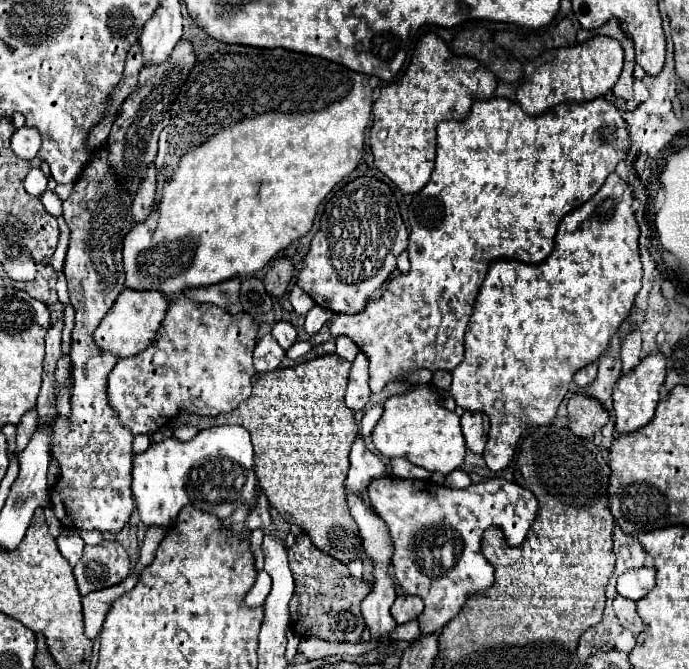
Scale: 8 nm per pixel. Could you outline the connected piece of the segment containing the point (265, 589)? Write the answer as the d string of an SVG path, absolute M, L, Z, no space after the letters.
M257 570L257 580L255 580L255 584L251 586L251 590L247 592L245 604L247 604L249 608L259 608L259 606L263 606L263 602L265 602L265 598L267 598L269 590L271 590L271 578L269 578L269 574L267 574L265 570Z

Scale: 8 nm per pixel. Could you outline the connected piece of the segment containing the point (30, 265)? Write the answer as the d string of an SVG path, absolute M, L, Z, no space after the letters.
M21 250L19 256L5 256L3 270L11 280L31 280L37 274L35 258L31 258L27 250Z

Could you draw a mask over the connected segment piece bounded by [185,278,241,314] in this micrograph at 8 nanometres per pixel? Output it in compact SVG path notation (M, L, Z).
M231 278L227 282L207 286L207 288L191 288L185 290L185 296L195 302L209 302L215 304L231 314L241 312L241 302L239 302L239 278Z

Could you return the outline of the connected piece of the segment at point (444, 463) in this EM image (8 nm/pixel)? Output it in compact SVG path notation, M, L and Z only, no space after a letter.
M417 386L411 392L387 398L383 404L383 414L373 428L373 444L383 456L405 458L415 466L429 472L439 472L443 476L457 470L467 452L457 412L439 406L439 396L431 392L429 386Z

